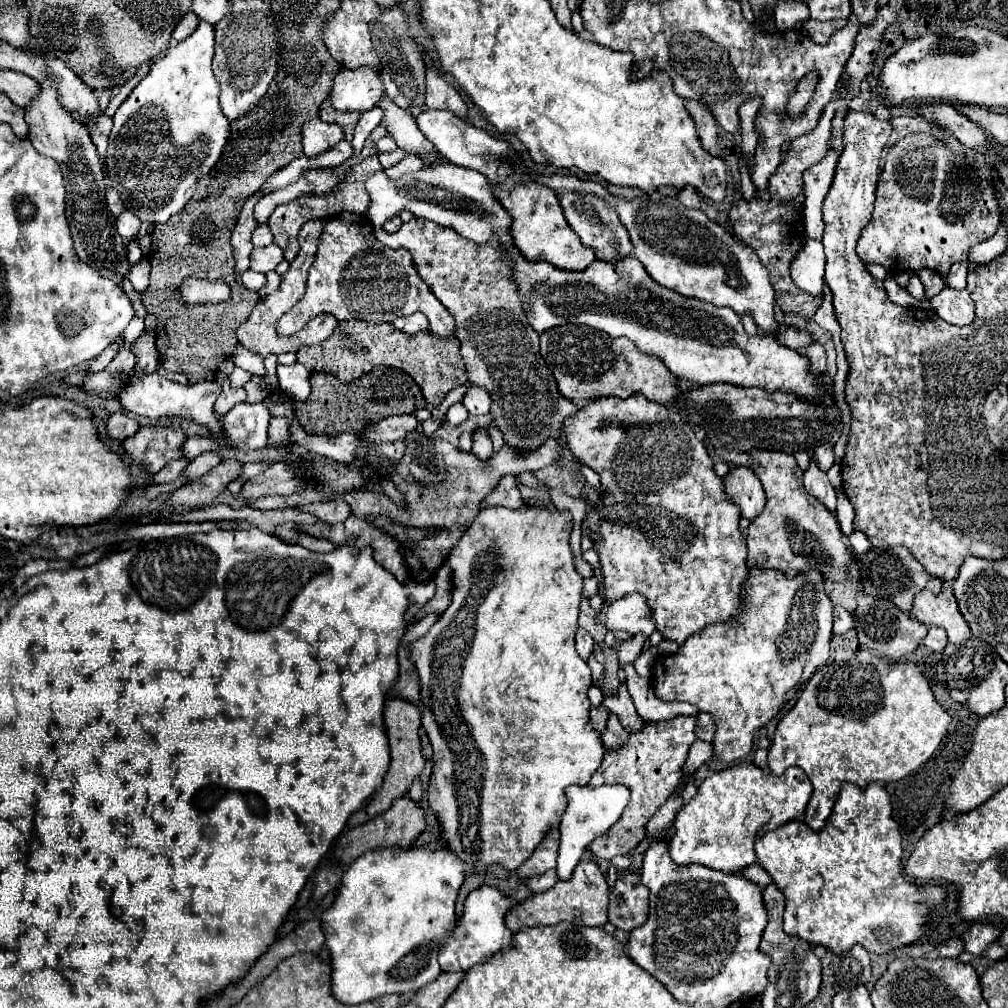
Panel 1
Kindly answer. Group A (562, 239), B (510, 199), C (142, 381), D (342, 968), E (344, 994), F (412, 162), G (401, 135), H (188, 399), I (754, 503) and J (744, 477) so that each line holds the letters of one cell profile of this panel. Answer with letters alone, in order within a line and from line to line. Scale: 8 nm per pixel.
A B
C H
D E
F
G
I J

